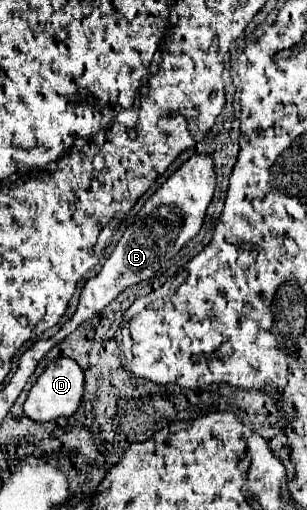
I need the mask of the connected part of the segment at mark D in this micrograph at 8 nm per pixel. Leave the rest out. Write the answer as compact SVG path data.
M57 358L47 364L45 372L33 384L27 400L25 400L25 414L35 422L47 422L61 416L75 414L83 396L83 370L71 358Z

